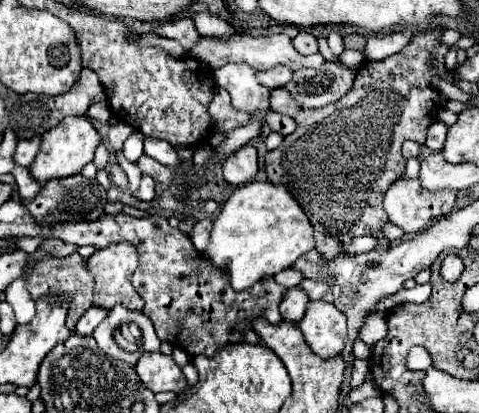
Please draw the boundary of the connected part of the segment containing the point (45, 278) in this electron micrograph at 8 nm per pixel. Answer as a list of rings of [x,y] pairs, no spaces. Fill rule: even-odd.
[[[48,256],[42,260],[42,266],[35,266],[31,276],[27,279],[27,288],[34,300],[40,300],[42,296],[66,296],[64,300],[68,302],[68,318],[66,326],[74,330],[76,322],[82,318],[82,314],[94,304],[92,302],[92,274],[88,272],[86,260],[78,256],[67,256],[64,258],[54,258]]]

